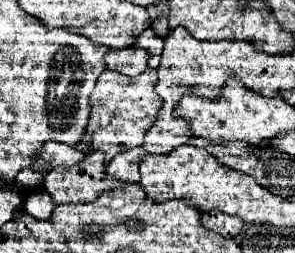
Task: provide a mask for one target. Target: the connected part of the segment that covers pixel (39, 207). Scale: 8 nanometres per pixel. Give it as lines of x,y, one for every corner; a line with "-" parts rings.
41,188
41,190
37,190
37,192
33,192
33,194
29,194
29,198
27,198
27,202
25,202
25,210
31,214
31,216
37,216
37,218
41,218
41,220
45,220
47,216
51,216
51,212
53,212
53,198

